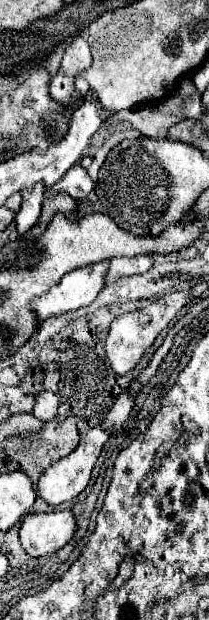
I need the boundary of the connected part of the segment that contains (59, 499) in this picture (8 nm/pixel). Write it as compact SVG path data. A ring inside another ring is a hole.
M95 427L91 429L83 439L81 443L77 445L77 449L71 453L71 457L65 457L61 461L57 461L55 465L51 465L39 479L39 487L37 487L37 493L49 503L49 505L61 505L65 501L71 501L75 499L79 493L83 493L91 481L91 473L93 473L93 467L95 467L95 461L105 445L105 441L117 431L111 431L109 427Z

